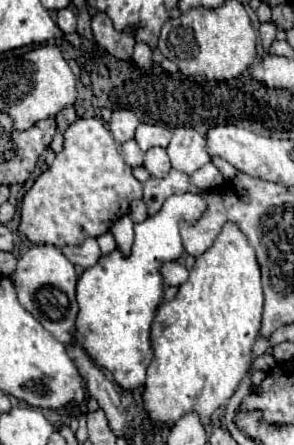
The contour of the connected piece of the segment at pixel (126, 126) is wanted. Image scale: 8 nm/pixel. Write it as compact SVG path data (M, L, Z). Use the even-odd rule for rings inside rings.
M115 110L113 112L113 118L109 122L109 128L113 132L113 138L119 144L123 144L127 140L133 140L137 124L139 124L139 120L135 118L133 112L129 112L129 110Z

